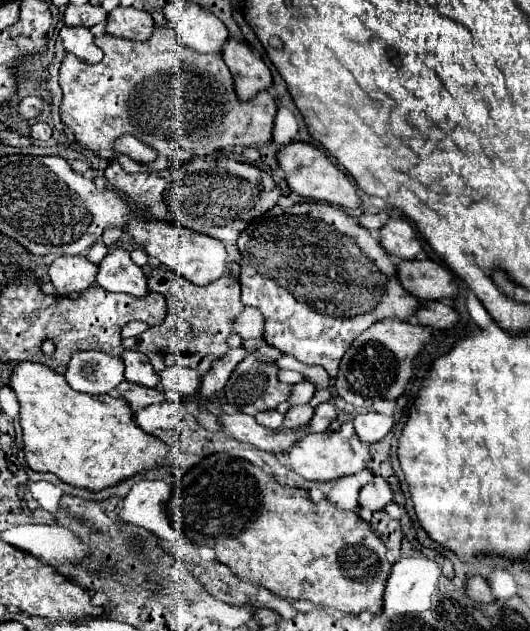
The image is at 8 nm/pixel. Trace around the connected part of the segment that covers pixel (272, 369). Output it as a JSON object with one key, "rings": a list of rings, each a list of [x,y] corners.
{"rings":[[[247,356],[237,368],[235,372],[231,374],[227,386],[225,386],[225,398],[227,398],[227,404],[243,414],[249,414],[249,416],[255,416],[259,412],[265,412],[265,410],[273,410],[277,408],[281,402],[289,400],[293,392],[293,386],[291,384],[281,384],[277,380],[277,364],[261,364],[257,362],[253,356]]]}

